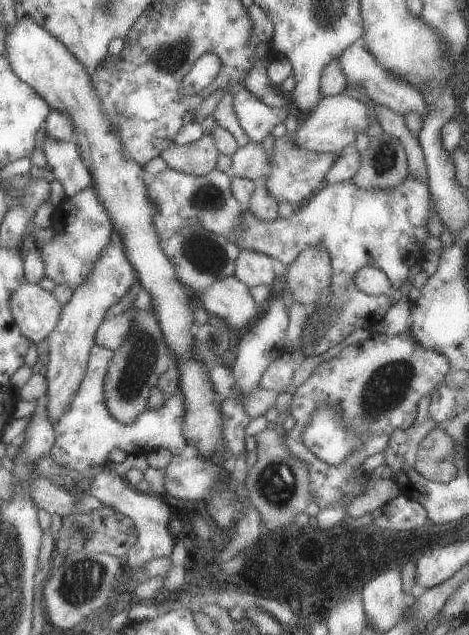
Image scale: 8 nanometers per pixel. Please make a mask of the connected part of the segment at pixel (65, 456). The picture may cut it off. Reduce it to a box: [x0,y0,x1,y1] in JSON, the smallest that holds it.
[49,345,187,487]

